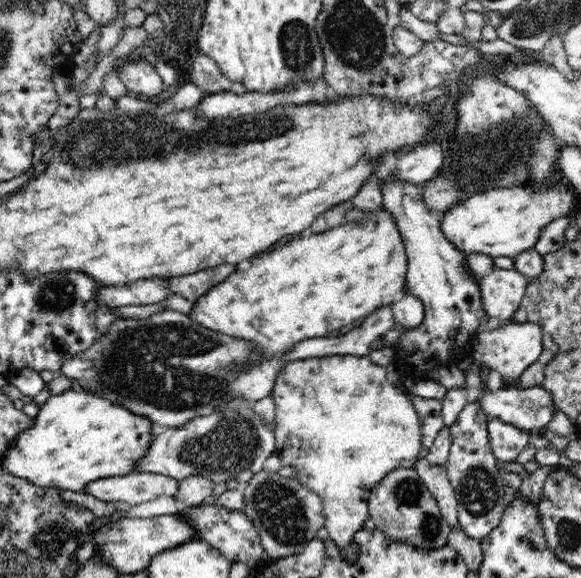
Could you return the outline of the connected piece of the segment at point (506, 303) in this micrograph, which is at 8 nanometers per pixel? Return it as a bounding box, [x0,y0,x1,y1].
[479,267,528,329]

